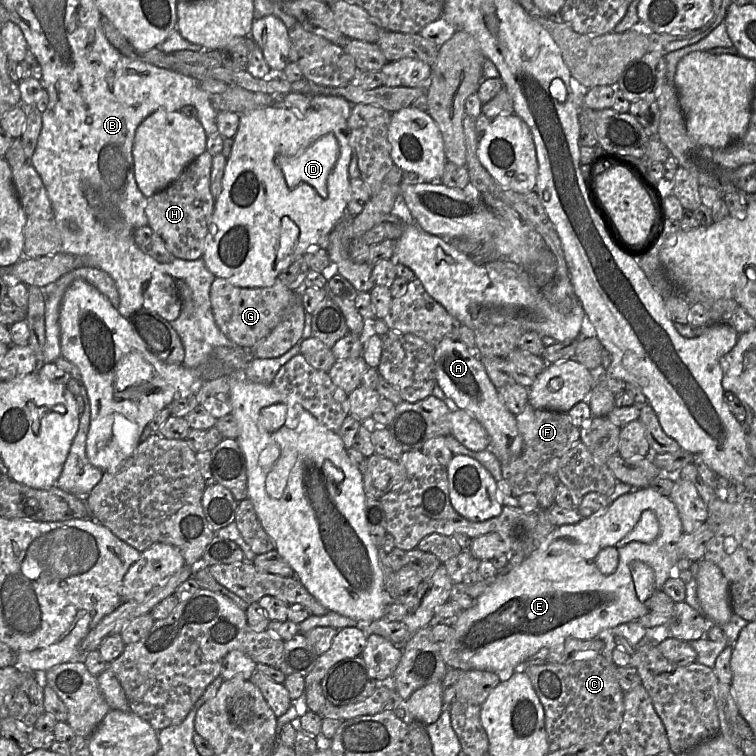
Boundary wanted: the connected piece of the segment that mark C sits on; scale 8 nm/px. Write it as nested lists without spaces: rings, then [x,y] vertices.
[[[611,652],[593,660],[572,663],[529,663],[521,667],[529,677],[532,687],[544,708],[545,728],[549,752],[573,745],[600,744],[611,732],[617,732],[624,712],[624,692],[615,678],[618,667],[613,663]]]

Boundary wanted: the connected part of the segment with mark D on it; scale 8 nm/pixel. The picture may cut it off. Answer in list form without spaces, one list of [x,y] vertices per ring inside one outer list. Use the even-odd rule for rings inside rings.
[[[267,106],[240,114],[240,122],[230,155],[227,157],[222,178],[222,190],[215,198],[214,210],[209,223],[205,248],[201,259],[207,269],[216,277],[241,288],[259,288],[272,286],[282,271],[296,258],[305,252],[325,244],[329,233],[346,216],[347,204],[350,199],[349,165],[352,158],[352,148],[347,136],[347,118],[331,111],[310,110],[306,114],[296,114],[283,107]]]

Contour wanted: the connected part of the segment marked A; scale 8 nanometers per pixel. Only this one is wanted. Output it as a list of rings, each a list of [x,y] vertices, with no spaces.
[[[444,338],[434,350],[436,384],[452,399],[460,410],[473,415],[490,437],[490,449],[500,462],[509,461],[522,452],[523,439],[518,430],[516,416],[504,405],[496,388],[477,356],[463,342]]]

